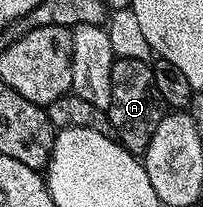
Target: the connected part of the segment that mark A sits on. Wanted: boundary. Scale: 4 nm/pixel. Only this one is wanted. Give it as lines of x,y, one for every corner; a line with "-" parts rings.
114,58
111,69
111,105
107,110
118,143
128,151
144,153
151,137
155,137
155,129
159,129
159,121
163,121
167,113
159,85
155,85
155,73
146,60

